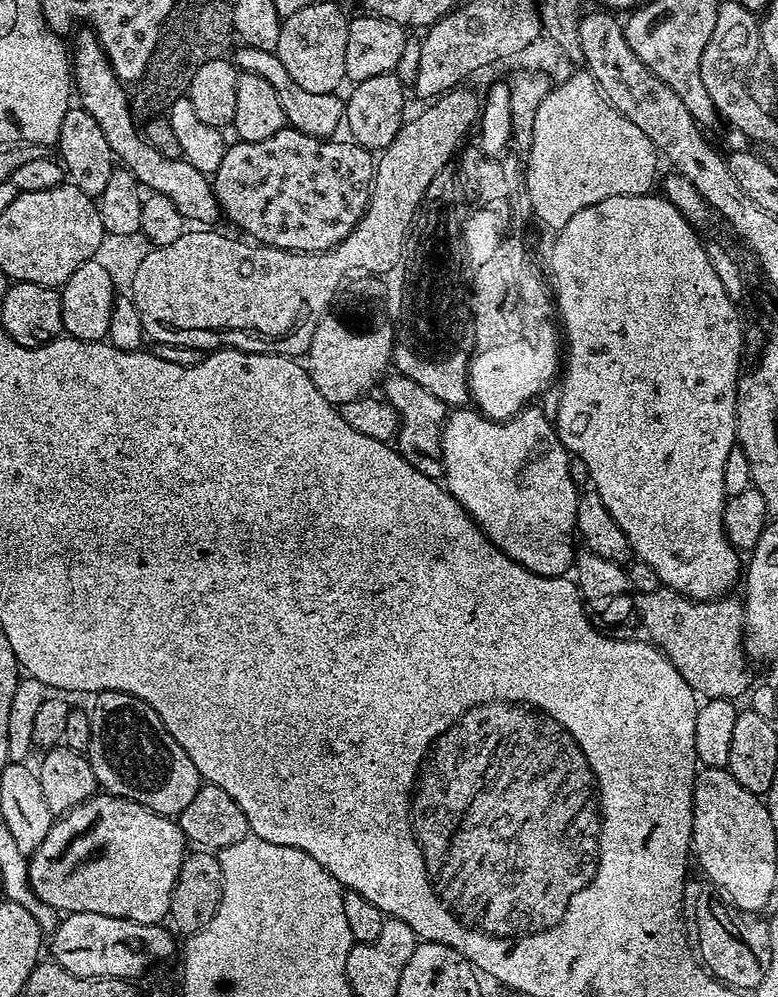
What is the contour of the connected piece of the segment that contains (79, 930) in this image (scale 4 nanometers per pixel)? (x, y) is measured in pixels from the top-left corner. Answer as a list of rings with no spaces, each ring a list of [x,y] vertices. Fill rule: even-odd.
[[[69,912],[51,933],[51,959],[62,966],[62,970],[70,970],[70,974],[78,978],[105,976],[135,981],[136,976],[150,971],[155,964],[166,963],[175,952],[177,955],[177,937],[164,927],[163,923],[139,924],[126,918],[110,918],[110,914]]]

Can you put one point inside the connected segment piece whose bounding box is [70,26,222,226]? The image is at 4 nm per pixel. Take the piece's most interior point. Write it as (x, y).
(99, 91)

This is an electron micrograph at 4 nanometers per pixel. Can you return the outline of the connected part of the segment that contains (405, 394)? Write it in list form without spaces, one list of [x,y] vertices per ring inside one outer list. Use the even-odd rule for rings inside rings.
[[[399,374],[385,375],[382,380],[383,386],[383,399],[392,404],[400,415],[400,430],[396,433],[394,441],[396,451],[402,454],[402,458],[406,458],[406,462],[410,462],[410,466],[414,466],[414,470],[422,470],[422,474],[433,478],[443,477],[442,434],[449,409],[434,394],[424,390],[408,377]]]

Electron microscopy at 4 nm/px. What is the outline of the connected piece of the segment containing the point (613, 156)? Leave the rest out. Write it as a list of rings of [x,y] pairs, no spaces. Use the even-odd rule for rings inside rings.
[[[587,70],[573,71],[571,78],[548,91],[538,106],[538,114],[534,114],[534,146],[530,146],[526,157],[528,204],[546,227],[559,230],[578,210],[586,210],[586,206],[594,206],[611,196],[649,195],[656,180],[656,160],[658,153],[650,138],[630,118],[614,110],[600,92],[596,79]]]

